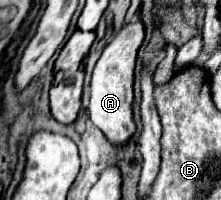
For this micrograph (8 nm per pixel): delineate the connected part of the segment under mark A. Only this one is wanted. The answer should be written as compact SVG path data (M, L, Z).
M142 21L124 25L122 31L116 35L116 39L104 49L102 57L98 59L92 83L90 83L90 105L88 115L90 121L104 133L104 137L116 145L122 147L130 141L130 137L136 133L136 123L132 115L132 101L134 101L134 65L136 65L136 53L144 39L144 25Z

